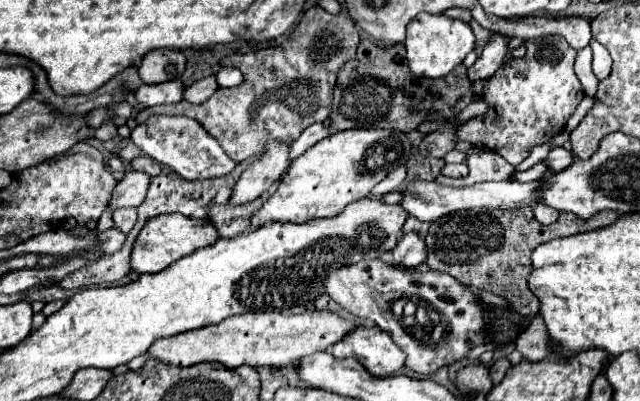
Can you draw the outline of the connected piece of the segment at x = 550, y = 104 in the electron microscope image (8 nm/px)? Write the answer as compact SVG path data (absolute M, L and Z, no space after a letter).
M540 37L540 39L530 39L526 41L526 55L522 59L510 59L504 63L494 77L486 85L484 101L488 103L488 111L482 117L472 117L458 129L458 141L470 141L472 145L480 145L486 149L494 149L500 157L504 157L510 165L518 167L528 153L532 151L534 145L548 143L554 135L566 129L566 121L582 101L582 87L580 81L574 73L574 61L578 51L570 47L562 37Z

